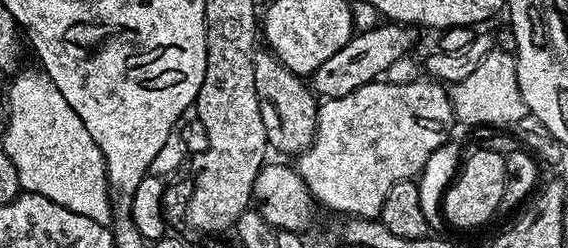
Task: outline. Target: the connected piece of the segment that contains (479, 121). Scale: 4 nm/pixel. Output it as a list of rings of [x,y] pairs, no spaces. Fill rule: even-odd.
[[[495,48],[491,54],[468,76],[468,80],[453,83],[449,91],[450,101],[454,104],[454,117],[466,126],[502,126],[513,124],[527,117],[524,96],[520,96],[520,84],[516,76],[518,63],[513,53],[505,54],[502,48]]]

